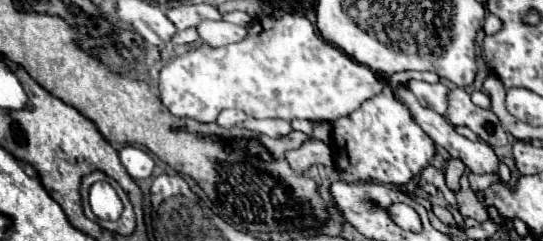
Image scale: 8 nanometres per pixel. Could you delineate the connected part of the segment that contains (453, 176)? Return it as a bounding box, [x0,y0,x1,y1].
[445,160,465,192]

